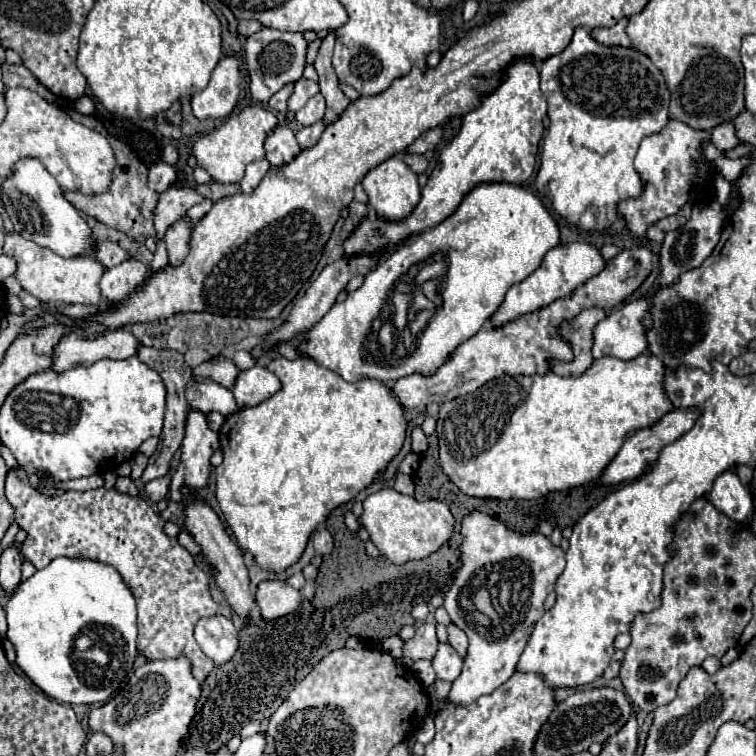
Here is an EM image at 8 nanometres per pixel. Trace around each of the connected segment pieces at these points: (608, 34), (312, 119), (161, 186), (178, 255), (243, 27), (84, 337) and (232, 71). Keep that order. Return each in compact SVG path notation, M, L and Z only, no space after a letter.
M620 19L614 27L610 29L592 29L592 37L602 43L602 45L624 45L624 47L630 47L630 39L626 35L626 23L628 19Z
M318 93L302 109L296 111L296 119L302 125L312 125L324 117L324 111L326 111L326 103L324 103L324 97Z
M158 161L156 165L150 167L150 175L148 175L148 187L152 191L166 191L174 181L178 179L176 169L172 165L166 165L164 161Z
M182 217L166 231L166 245L168 245L168 257L170 265L180 265L184 257L188 255L188 241L192 233L192 221L188 217Z
M250 19L250 21L240 21L240 23L238 23L238 33L244 35L244 37L250 37L250 35L254 35L254 33L260 31L260 29L262 29L262 23L260 23L260 21L254 21L254 19Z
M92 323L90 327L76 329L70 335L60 339L60 343L54 347L52 369L54 371L66 371L66 369L72 369L76 365L92 365L94 361L100 361L100 359L128 359L128 357L138 353L138 345L140 345L138 339L126 329L118 329L114 333L100 323Z
M222 57L212 73L210 83L192 95L192 113L198 119L222 119L232 113L238 103L240 71L234 57Z

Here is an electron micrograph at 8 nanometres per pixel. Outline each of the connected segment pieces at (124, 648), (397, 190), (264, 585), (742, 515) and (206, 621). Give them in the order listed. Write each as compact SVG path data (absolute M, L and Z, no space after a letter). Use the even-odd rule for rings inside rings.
M54 559L14 589L6 603L6 617L18 667L36 687L60 703L106 703L126 679L138 655L134 595L122 575L100 561ZM78 635L94 639L94 649L74 649Z
M390 157L388 161L380 163L368 175L362 179L362 187L370 199L370 205L376 209L376 213L384 219L404 219L406 215L412 213L412 209L420 201L420 185L418 185L418 175L398 157Z
M278 579L262 581L256 591L256 603L266 621L296 611L300 599L302 599L300 591L290 587L286 581L278 581Z
M726 471L714 481L708 499L718 511L738 523L750 523L754 517L754 499L734 471Z
M224 615L204 617L194 627L194 639L216 665L228 663L238 649L238 633Z

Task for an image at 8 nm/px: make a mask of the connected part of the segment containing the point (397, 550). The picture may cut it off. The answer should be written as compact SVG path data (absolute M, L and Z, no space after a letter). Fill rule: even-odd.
M382 487L364 501L364 513L360 517L368 529L372 543L392 563L400 565L412 559L424 559L438 551L452 535L454 517L442 501L416 501L414 497L400 495L392 487Z

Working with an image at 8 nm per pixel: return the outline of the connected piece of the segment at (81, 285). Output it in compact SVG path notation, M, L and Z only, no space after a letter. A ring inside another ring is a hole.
M4 233L4 253L14 257L18 269L14 277L20 281L22 289L40 299L42 303L82 303L82 305L98 305L100 289L98 281L104 273L104 267L90 255L76 255L64 259L50 249L42 249L34 241L26 241L20 233Z

